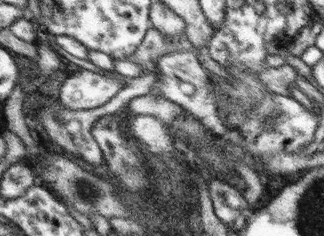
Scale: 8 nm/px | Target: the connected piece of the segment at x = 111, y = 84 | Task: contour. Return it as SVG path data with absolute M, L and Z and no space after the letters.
M81 69L75 74L68 74L63 86L59 88L59 102L63 108L91 110L103 106L119 90L125 88L125 84L117 83L110 77Z

